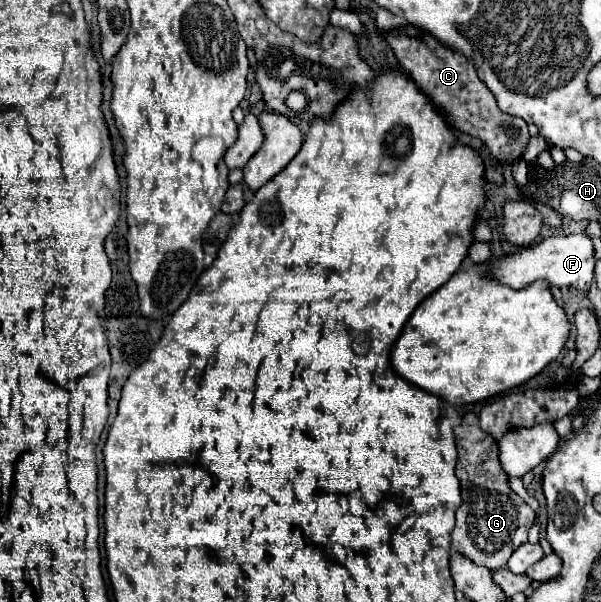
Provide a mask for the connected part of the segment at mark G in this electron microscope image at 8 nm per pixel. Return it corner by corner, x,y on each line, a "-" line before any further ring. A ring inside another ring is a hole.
467,412
461,420
459,426
455,426
455,440
457,440
457,466
455,466
455,474
461,482
461,496
463,502
457,510
457,526
451,532
451,548
461,552
463,556
471,558
475,564
485,566
489,570
499,570
507,566
509,556
527,542
527,532
535,520
535,512
531,510
531,506
509,488
509,478
499,462
499,446
497,440
483,432
479,428
479,418
473,412

